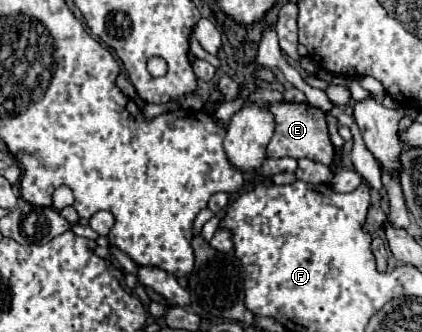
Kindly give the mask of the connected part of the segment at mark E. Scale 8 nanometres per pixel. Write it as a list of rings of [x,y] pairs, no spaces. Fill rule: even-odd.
[[[271,103],[267,109],[275,115],[275,135],[271,143],[267,145],[267,157],[293,157],[293,159],[313,159],[325,165],[333,163],[335,149],[329,141],[329,131],[327,131],[327,121],[325,113],[317,107],[311,107],[307,103]]]

